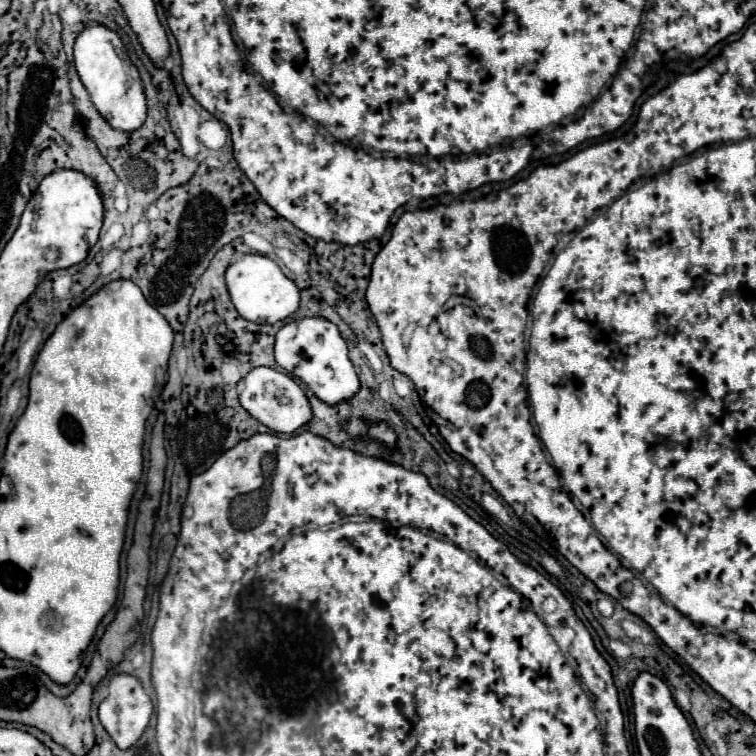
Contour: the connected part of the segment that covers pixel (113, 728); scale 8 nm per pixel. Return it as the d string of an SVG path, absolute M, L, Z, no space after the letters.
M125 672L109 678L109 696L99 704L99 720L113 740L139 740L139 734L143 734L151 714L153 704L139 678Z

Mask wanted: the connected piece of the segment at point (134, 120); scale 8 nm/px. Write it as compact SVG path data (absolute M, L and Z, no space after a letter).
M89 24L75 40L75 60L73 60L81 82L85 84L91 102L117 130L135 130L145 122L147 100L141 84L137 66L131 62L127 48L119 34L103 24Z

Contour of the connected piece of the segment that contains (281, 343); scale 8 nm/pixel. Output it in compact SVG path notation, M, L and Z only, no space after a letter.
M305 316L287 322L275 336L275 362L291 376L305 382L311 392L327 404L349 400L359 390L359 378L349 360L347 342L339 328L323 316Z

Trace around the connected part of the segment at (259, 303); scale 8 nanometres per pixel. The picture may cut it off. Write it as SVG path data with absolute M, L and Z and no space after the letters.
M245 254L235 260L225 274L227 288L237 312L257 324L275 324L289 314L293 314L299 306L299 288L297 284L283 274L279 264L263 254Z

